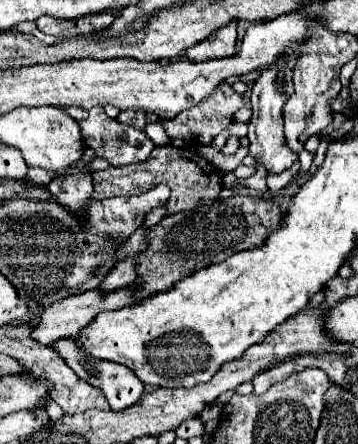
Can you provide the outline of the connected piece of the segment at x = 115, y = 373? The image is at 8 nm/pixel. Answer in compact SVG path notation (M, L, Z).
M74 339L56 341L52 349L66 359L80 379L100 387L106 393L112 411L124 411L140 401L144 385L128 367L102 363L100 359L82 359L82 351L78 351Z

